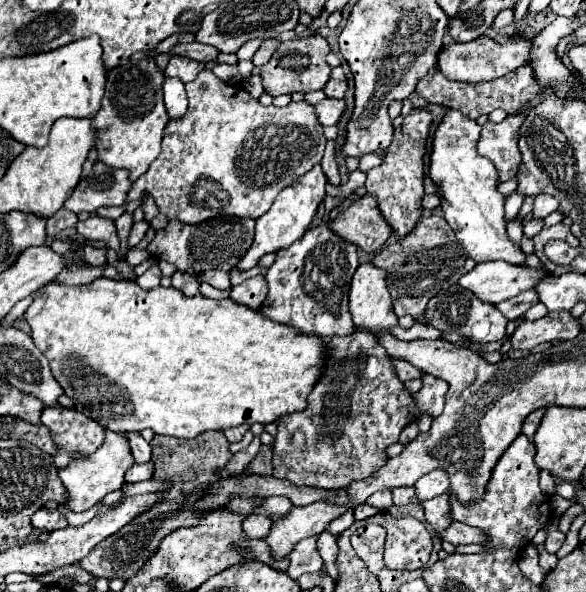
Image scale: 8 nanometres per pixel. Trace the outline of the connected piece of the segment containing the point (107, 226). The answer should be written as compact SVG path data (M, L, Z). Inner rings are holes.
M90 216L88 220L78 222L76 230L78 230L78 234L84 240L104 240L112 250L117 252L119 258L125 258L121 253L120 247L118 247L120 246L120 242L118 242L116 226L114 226L112 220L102 218L102 216Z

